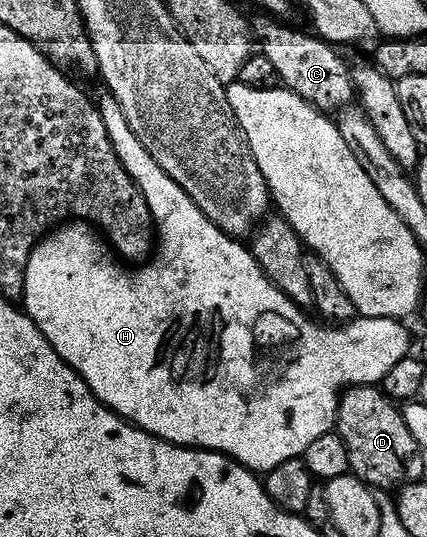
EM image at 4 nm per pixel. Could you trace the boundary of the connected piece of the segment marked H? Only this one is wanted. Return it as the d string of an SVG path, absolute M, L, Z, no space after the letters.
M103 94L102 97L97 97L96 103L98 113L104 118L108 138L116 150L116 158L120 158L124 170L133 178L148 202L150 218L156 229L156 251L149 262L143 263L141 266L134 266L138 268L125 268L120 261L114 260L113 254L109 252L111 249L108 247L107 241L89 223L70 222L65 226L55 227L53 231L43 236L30 251L28 266L24 270L24 290L20 297L21 307L26 315L32 318L32 322L36 322L40 334L44 334L44 338L48 338L52 350L56 350L56 354L60 354L60 358L68 367L80 373L82 381L90 387L94 397L114 411L117 416L138 425L145 432L151 432L152 435L164 438L173 444L182 444L186 448L207 448L213 452L222 452L255 474L265 474L268 470L272 470L272 466L280 466L280 462L288 462L288 458L302 456L308 450L309 444L316 442L316 438L320 438L320 434L331 431L335 427L338 397L343 389L355 384L377 385L388 374L388 370L392 370L392 366L396 366L396 362L400 362L400 358L404 358L411 351L410 336L406 333L405 326L402 325L405 323L401 319L358 316L339 323L337 326L331 326L329 323L319 322L313 315L307 314L269 280L264 274L264 270L260 270L256 258L241 239L221 232L195 206L192 198L188 198L188 194L184 194L184 190L180 186L176 186L176 182L172 182L172 178L168 178L168 174L164 174L164 170L160 170L160 166L156 166L156 162L152 162L148 150L144 150L144 146L140 146L140 138L136 138L136 134L132 134L132 126L128 126L124 114L120 110L120 102L116 102L114 96Z

